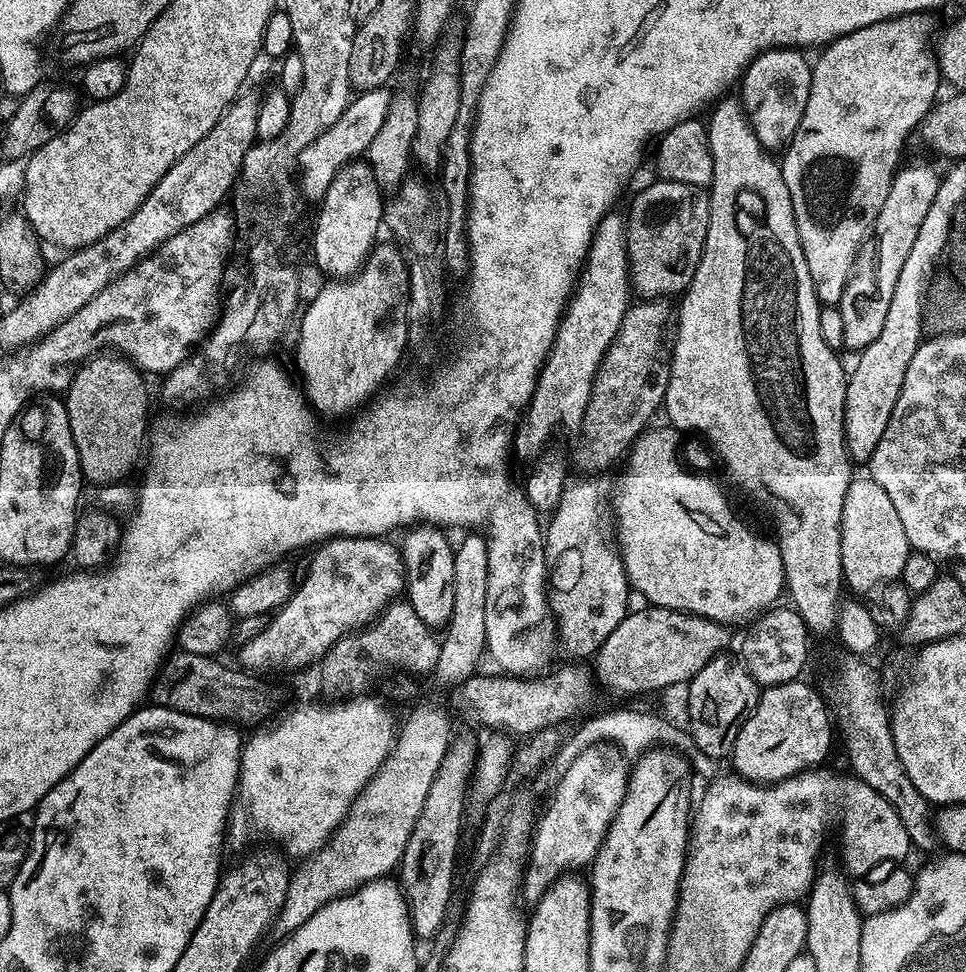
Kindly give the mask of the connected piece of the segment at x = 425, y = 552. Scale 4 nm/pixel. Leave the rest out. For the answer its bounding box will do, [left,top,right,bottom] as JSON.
[399,522,454,630]

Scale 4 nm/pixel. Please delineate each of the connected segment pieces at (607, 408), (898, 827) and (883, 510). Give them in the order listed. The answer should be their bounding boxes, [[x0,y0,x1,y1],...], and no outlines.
[[580,298,678,468],[844,779,913,878],[840,475,910,594]]

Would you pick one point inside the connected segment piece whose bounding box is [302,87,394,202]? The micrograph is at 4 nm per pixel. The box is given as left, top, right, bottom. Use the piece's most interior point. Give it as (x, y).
(349, 138)

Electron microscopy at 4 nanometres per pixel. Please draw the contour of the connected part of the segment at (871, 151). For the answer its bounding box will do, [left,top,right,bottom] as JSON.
[779,12,942,306]

